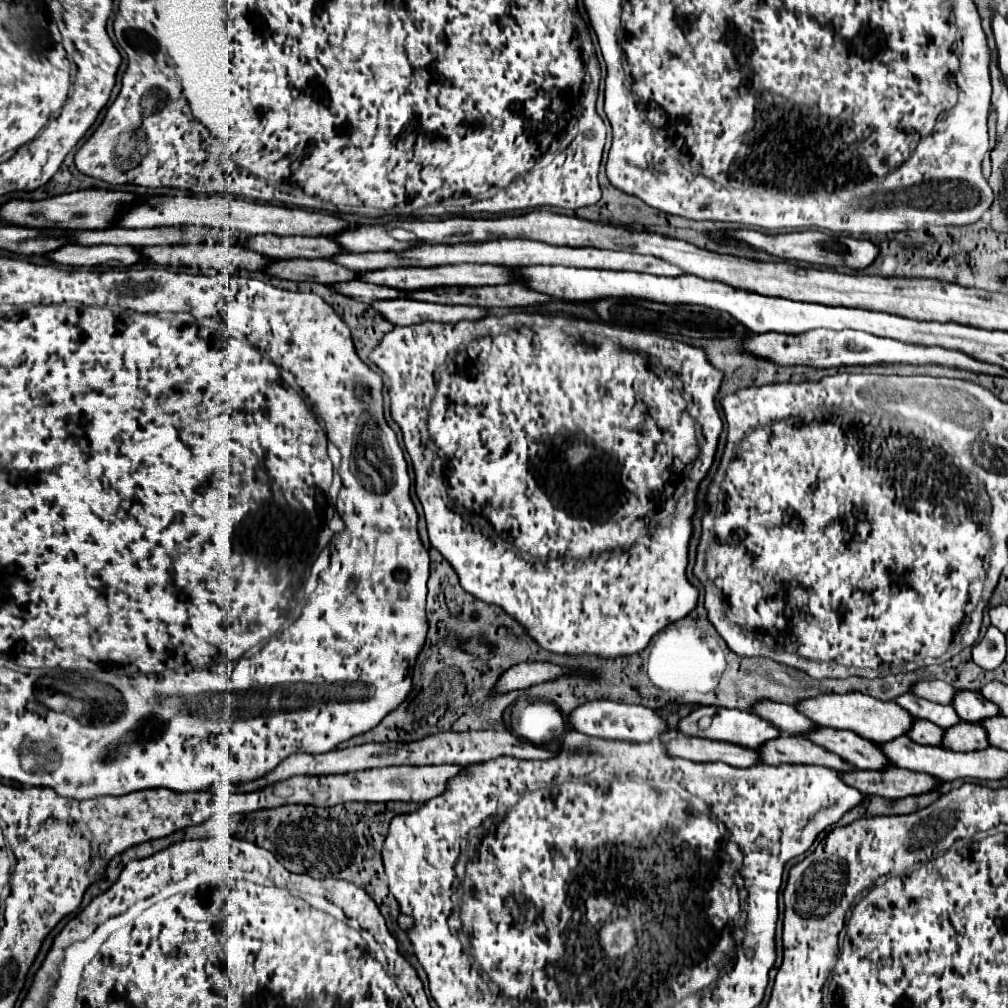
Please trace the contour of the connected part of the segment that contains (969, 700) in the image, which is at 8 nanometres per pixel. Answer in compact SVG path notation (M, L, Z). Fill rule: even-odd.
M958 689L956 699L952 699L952 707L960 715L960 719L968 721L968 723L978 723L978 721L982 721L986 717L998 715L998 707L994 703L990 703L988 699L984 699L976 691Z

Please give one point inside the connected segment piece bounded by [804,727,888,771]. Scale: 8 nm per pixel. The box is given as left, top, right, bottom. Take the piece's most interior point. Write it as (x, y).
(855, 750)

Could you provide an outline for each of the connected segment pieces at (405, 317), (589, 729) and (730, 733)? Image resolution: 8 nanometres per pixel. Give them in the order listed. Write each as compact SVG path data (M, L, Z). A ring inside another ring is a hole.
M378 299L370 303L376 313L380 313L392 325L412 325L422 321L444 321L456 323L462 319L480 319L486 315L482 307L466 305L436 305L420 303L412 299Z
M594 699L592 703L584 703L584 705L576 707L576 711L572 711L568 715L568 725L572 729L584 733L584 735L602 737L602 739L628 739L628 741L636 741L636 743L650 741L666 729L664 719L658 717L650 707L628 705L628 703L608 701L608 699L606 701L604 699Z
M716 705L698 707L688 717L682 717L678 721L678 731L684 733L684 735L692 735L692 737L704 737L704 739L714 739L714 741L736 743L736 745L748 747L748 749L758 749L764 741L776 739L780 735L780 731L776 727L772 727L768 721L756 717L754 713L732 711L728 707L716 707Z

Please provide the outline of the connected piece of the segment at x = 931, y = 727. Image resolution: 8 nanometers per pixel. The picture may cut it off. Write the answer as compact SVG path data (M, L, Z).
M914 719L912 721L912 731L908 737L920 745L940 745L942 739L942 729L934 723L928 723L926 719Z

